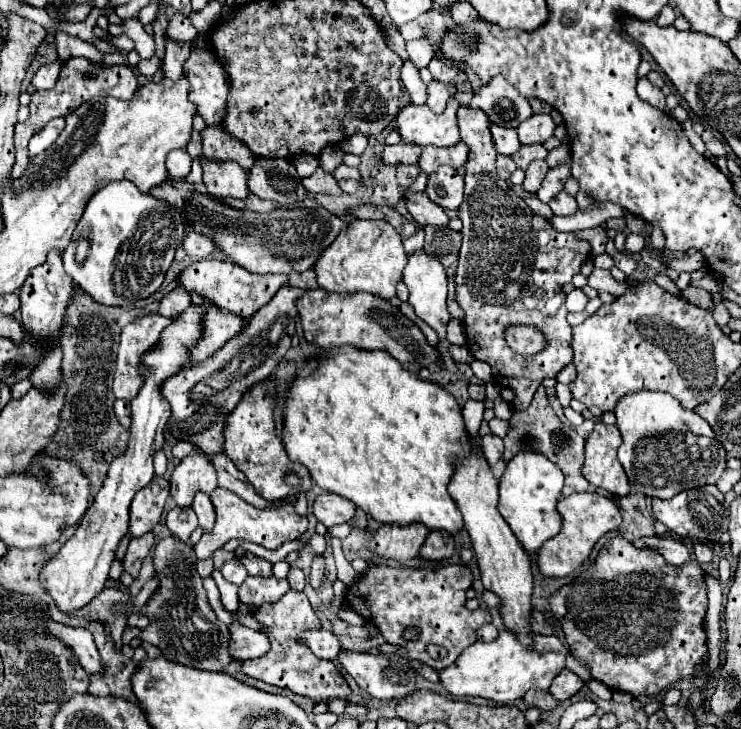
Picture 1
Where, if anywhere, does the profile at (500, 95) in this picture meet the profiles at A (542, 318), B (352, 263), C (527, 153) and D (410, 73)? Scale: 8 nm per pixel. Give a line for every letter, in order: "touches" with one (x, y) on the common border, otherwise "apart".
A: touches (483, 111)
B: apart
C: apart
D: apart

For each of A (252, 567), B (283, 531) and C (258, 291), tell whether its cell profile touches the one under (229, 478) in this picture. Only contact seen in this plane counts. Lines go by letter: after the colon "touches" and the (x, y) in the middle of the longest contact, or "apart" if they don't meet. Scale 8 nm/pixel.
A: apart
B: touches (243, 498)
C: apart

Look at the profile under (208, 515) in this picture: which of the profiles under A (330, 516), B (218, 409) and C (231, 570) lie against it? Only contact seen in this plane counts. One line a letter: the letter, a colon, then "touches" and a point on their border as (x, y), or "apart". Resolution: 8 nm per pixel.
A: apart
B: apart
C: apart

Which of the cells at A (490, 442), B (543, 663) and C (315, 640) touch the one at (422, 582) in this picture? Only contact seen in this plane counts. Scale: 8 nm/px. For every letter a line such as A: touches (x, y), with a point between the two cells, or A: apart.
A: apart
B: touches (459, 656)
C: apart

